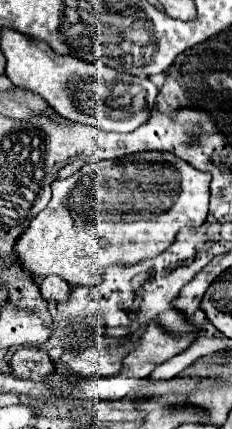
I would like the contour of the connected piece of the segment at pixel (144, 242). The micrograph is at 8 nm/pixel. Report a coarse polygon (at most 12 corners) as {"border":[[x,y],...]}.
{"border":[[208,172],[54,180],[16,242],[36,282],[96,286],[208,214]]}

